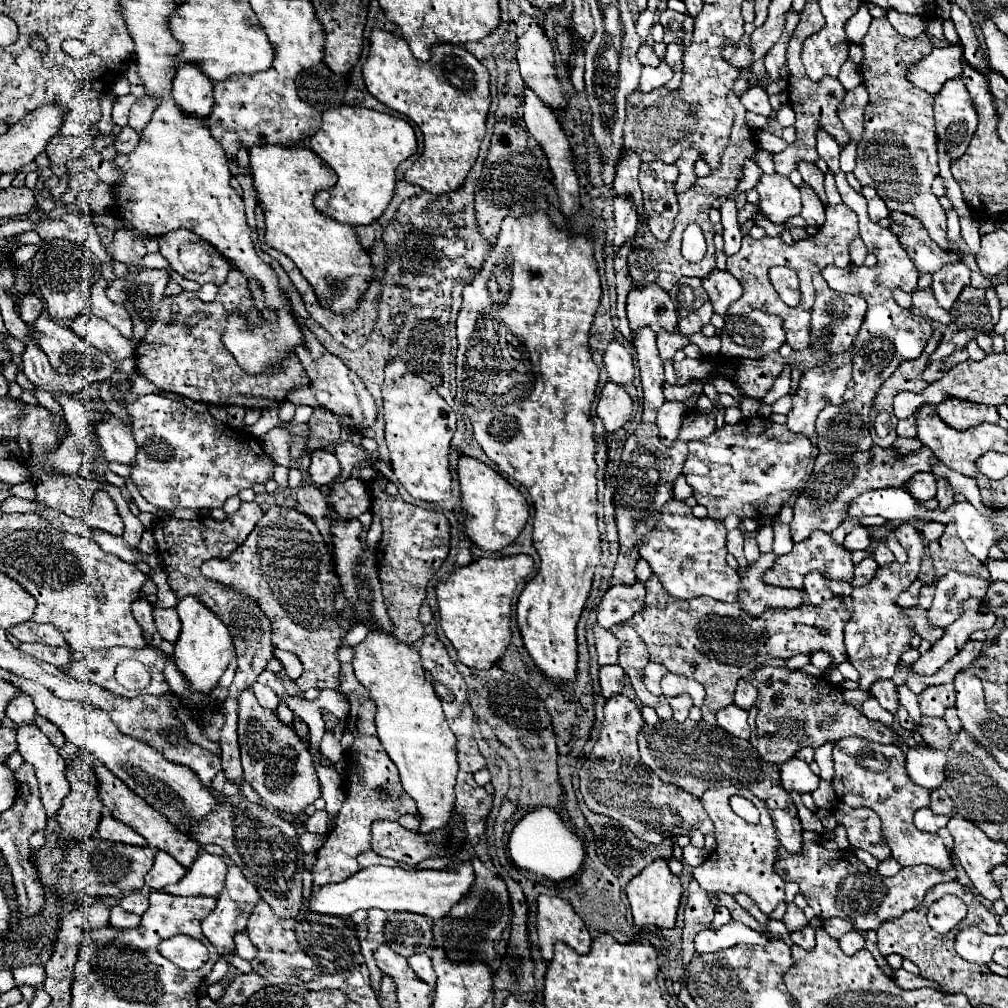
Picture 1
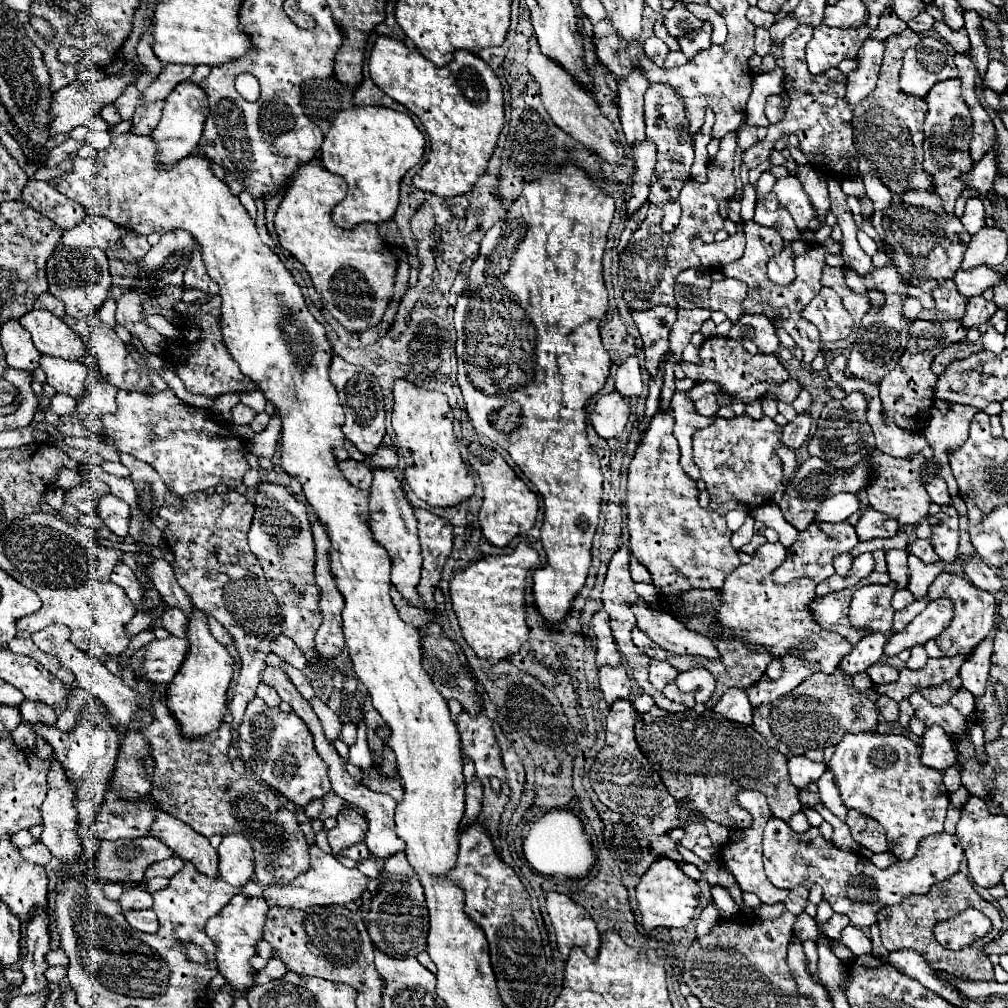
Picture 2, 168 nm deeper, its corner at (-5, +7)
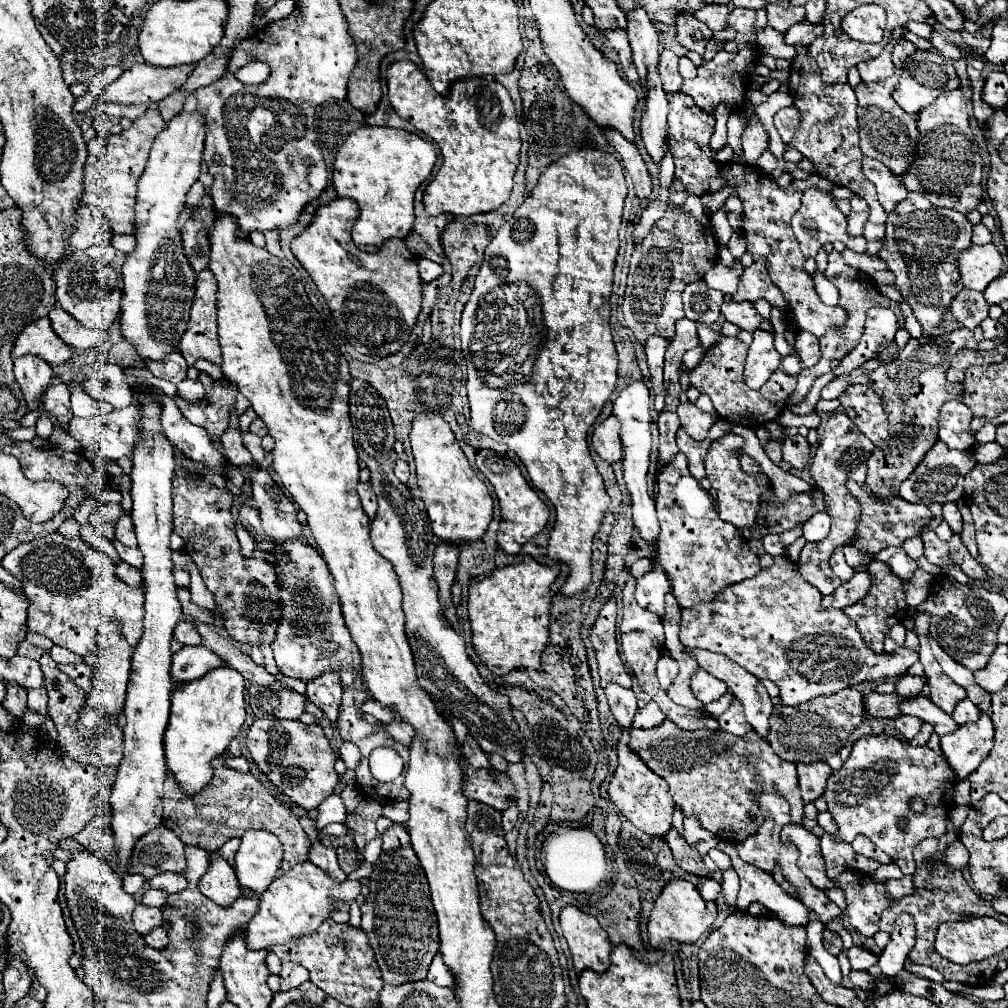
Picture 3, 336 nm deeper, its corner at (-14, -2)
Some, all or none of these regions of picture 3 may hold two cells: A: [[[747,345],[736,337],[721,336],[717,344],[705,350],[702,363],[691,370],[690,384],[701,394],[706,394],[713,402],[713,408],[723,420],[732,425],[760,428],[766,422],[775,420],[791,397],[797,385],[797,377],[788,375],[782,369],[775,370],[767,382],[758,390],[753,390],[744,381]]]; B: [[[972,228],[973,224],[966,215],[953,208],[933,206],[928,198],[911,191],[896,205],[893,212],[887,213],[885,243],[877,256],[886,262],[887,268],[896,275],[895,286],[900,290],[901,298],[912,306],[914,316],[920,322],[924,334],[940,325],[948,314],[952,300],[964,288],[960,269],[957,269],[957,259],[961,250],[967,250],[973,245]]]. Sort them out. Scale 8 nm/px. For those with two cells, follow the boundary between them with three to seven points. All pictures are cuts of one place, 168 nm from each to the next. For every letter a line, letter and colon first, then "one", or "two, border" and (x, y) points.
A: one
B: one

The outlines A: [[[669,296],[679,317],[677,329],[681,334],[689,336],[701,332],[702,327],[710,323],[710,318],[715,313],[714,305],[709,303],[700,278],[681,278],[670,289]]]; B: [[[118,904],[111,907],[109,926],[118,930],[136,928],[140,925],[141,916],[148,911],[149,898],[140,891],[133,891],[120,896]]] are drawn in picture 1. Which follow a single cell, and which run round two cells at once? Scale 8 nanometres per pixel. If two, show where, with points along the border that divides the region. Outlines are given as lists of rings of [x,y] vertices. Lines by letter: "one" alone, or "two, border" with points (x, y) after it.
A: two, border (707, 301), (704, 301), (696, 309), (679, 319)
B: two, border (117, 904), (129, 911), (140, 917)

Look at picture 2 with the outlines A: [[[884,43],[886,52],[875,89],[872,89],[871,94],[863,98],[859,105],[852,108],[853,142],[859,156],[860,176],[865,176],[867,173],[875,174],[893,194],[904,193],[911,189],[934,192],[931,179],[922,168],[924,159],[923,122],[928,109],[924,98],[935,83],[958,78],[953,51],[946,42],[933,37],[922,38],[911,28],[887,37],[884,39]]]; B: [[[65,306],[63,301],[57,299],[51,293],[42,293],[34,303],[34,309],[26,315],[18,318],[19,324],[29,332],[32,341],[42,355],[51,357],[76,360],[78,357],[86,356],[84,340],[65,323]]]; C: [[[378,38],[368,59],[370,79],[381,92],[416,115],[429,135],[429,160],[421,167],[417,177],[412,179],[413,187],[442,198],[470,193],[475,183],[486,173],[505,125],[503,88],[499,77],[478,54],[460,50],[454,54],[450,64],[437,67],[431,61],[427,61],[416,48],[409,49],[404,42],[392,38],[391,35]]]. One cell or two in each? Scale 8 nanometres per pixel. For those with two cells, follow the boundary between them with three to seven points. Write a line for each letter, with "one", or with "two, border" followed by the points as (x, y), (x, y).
A: two, border (921, 37), (902, 55), (898, 74), (898, 86), (907, 95), (923, 98)
B: two, border (34, 308), (43, 308), (63, 320)
C: one

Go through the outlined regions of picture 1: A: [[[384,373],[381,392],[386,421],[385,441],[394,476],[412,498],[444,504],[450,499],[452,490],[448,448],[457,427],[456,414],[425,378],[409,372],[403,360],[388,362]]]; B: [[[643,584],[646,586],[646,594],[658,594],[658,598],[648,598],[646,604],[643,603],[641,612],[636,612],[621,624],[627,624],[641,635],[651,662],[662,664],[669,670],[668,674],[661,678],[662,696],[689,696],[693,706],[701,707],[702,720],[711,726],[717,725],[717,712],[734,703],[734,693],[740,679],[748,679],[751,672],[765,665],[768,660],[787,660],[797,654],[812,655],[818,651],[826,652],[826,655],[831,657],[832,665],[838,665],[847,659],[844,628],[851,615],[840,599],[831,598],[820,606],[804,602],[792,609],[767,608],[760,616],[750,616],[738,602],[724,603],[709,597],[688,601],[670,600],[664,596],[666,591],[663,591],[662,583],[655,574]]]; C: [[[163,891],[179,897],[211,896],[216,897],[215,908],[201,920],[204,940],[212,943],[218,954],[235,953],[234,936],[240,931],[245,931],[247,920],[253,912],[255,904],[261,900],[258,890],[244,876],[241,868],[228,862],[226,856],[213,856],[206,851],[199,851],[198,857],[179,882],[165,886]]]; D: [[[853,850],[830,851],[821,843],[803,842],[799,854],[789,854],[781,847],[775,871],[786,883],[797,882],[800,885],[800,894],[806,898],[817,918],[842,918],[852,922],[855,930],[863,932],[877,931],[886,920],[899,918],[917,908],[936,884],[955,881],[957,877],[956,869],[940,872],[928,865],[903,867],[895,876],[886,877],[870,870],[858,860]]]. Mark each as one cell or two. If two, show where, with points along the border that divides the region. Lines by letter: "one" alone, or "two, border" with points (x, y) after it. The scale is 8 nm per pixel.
A: one
B: two, border (669, 671), (692, 677), (701, 685), (704, 689), (701, 707)
C: two, border (228, 862), (225, 880), (217, 893), (217, 897)
D: one

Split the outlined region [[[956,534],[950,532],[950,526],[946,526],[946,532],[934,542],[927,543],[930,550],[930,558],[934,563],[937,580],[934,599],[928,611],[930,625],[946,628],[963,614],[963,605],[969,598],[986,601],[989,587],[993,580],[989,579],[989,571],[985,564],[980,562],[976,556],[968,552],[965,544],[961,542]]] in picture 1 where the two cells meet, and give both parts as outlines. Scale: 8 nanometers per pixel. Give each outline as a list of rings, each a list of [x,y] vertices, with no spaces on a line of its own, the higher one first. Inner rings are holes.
[[[946,526],[946,532],[940,538],[927,543],[938,577],[942,577],[948,571],[956,570],[963,574],[975,574],[989,579],[988,568],[968,552],[965,544],[958,537],[950,532],[950,526]]]
[[[948,571],[939,577],[934,599],[928,611],[930,625],[946,628],[963,614],[963,605],[969,598],[986,601],[992,579],[975,574]]]

